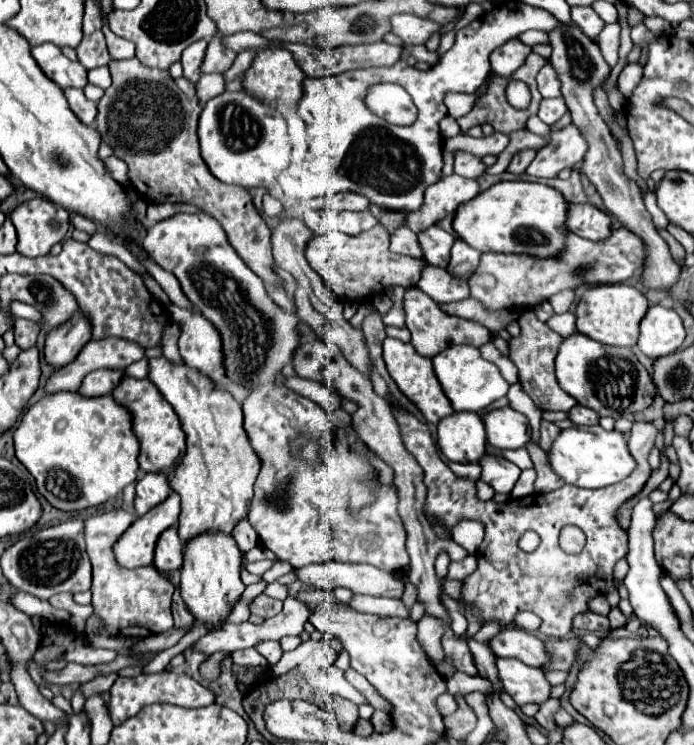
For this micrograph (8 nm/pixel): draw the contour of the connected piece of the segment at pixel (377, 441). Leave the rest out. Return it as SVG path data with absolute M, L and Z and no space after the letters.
M315 339L313 343L301 343L299 349L295 351L293 365L295 365L295 371L299 377L321 383L333 383L333 387L339 391L341 397L349 397L359 405L359 419L353 419L353 429L363 439L363 443L371 451L375 451L395 471L395 485L399 491L399 515L401 515L403 525L407 529L407 551L411 557L411 563L409 563L411 573L407 575L407 581L415 585L417 601L425 605L425 615L435 617L435 619L445 623L445 633L441 637L445 659L457 671L463 671L467 675L477 675L477 667L475 667L473 655L467 647L467 641L457 637L451 629L451 617L449 617L445 605L441 603L441 581L435 577L435 569L433 569L433 563L441 551L446 551L450 555L451 561L463 560L468 553L453 539L439 539L435 535L435 531L431 531L431 525L427 523L427 519L423 519L423 499L427 497L427 489L423 483L423 469L419 467L415 457L403 447L399 423L391 411L391 405L387 405L387 401L373 391L371 381L363 373L359 373L347 359L343 361L339 347L335 347L333 343L329 343L329 347L321 339Z

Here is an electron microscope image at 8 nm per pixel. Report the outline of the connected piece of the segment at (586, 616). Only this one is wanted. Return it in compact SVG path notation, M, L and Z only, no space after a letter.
M583 613L583 615L577 615L575 621L573 621L573 627L579 629L579 631L587 631L587 633L595 633L595 635L607 635L609 633L609 619L603 617L603 615L597 615L597 613Z

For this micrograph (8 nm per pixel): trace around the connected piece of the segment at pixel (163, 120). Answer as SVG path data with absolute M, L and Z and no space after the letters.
M137 57L109 63L113 85L97 103L95 129L101 139L113 149L113 155L129 167L129 181L139 191L145 203L191 203L205 213L211 213L227 233L231 247L271 287L283 285L275 275L271 255L271 229L255 209L245 187L225 185L211 175L199 153L197 119L201 103L195 93L195 83L185 77L173 79L169 71L143 67Z

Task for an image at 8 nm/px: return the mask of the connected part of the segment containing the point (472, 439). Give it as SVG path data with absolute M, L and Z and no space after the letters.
M461 411L439 421L437 443L449 461L477 463L485 455L485 427L479 413Z

